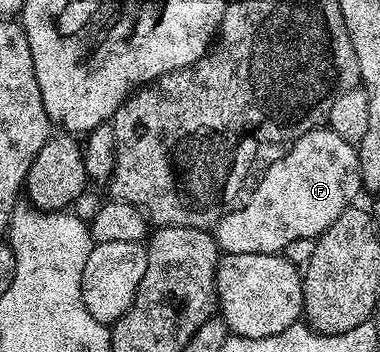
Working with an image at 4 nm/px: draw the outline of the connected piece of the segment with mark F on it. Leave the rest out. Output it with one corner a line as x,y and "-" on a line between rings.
329,128
300,136
288,153
267,167
250,199
227,212
212,228
222,254
282,254
292,240
316,240
340,212
355,205
354,197
364,190
355,145

